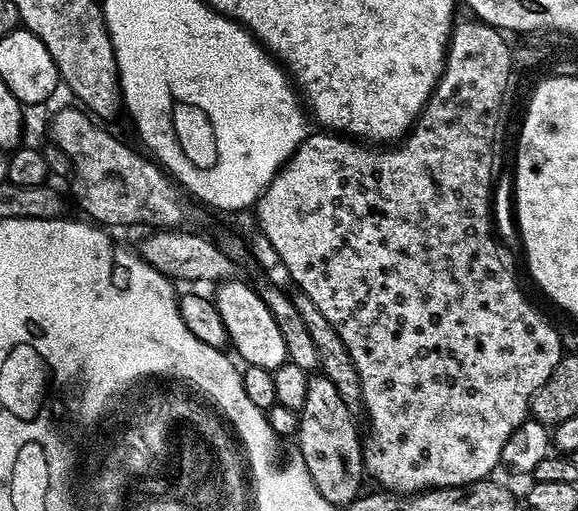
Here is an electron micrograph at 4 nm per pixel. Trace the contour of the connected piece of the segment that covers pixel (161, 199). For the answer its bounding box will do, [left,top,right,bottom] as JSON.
[49,105,206,233]

